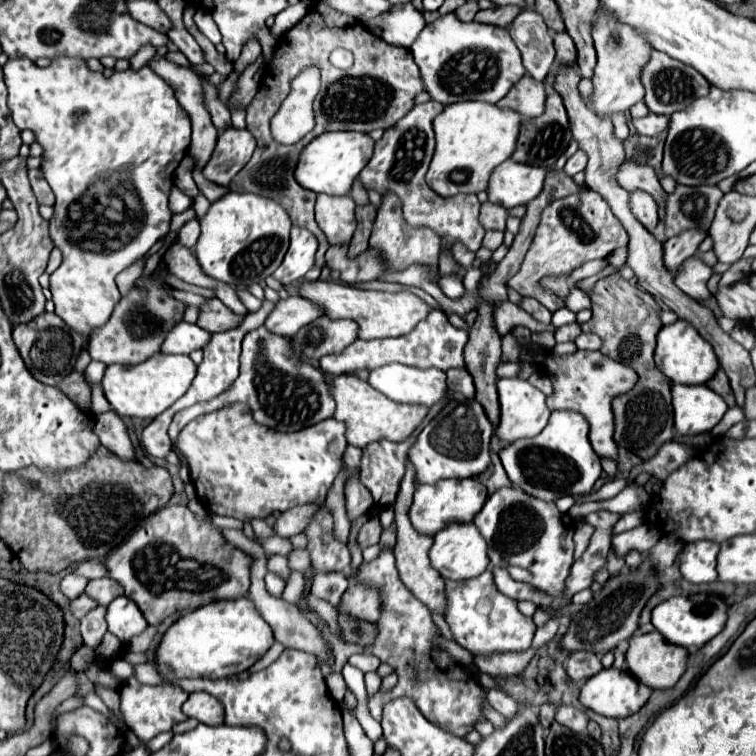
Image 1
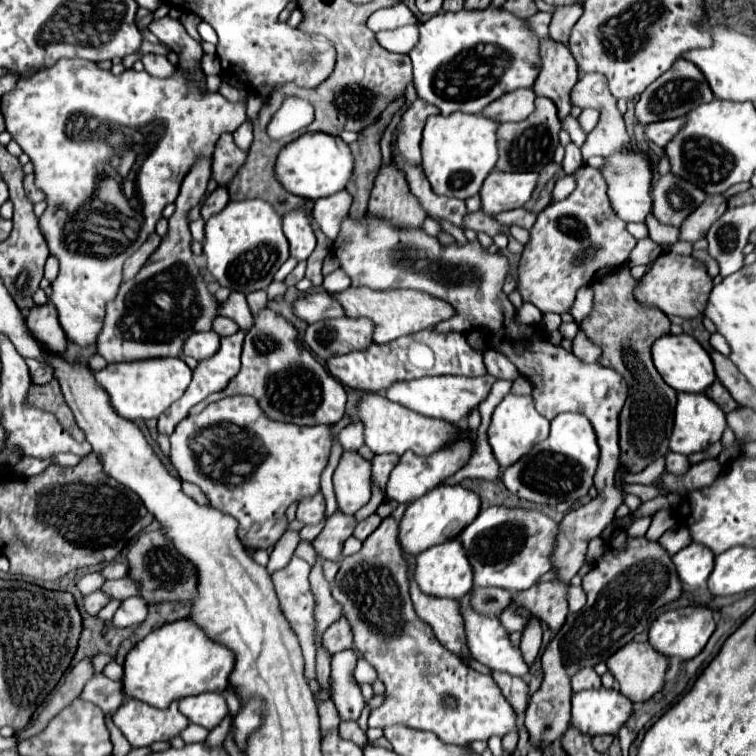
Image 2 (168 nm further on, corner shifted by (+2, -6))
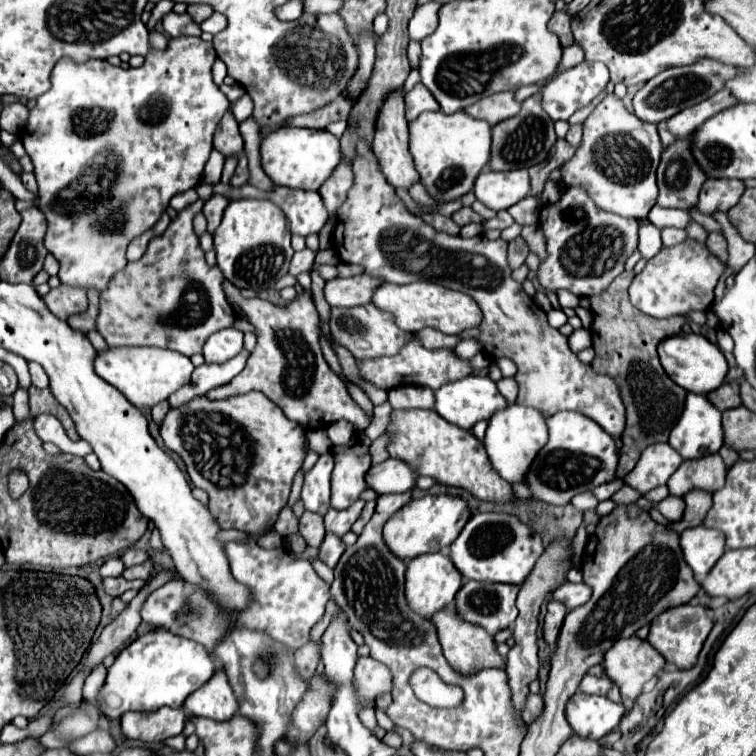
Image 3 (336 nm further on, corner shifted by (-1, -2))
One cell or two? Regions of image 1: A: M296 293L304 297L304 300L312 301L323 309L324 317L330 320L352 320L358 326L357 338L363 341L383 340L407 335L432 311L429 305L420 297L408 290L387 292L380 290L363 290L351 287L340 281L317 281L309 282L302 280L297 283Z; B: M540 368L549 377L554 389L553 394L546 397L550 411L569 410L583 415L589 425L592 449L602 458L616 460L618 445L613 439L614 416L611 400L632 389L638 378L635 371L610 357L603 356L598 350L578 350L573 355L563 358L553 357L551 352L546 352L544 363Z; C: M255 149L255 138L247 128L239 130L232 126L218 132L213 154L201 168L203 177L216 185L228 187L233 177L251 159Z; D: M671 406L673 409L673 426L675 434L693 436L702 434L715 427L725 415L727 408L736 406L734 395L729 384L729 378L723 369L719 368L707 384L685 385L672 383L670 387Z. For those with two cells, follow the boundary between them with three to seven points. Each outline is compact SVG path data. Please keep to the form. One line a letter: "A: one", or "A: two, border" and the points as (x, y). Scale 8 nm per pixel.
A: one
B: one
C: one
D: two, border (705, 385), (713, 390), (728, 407)

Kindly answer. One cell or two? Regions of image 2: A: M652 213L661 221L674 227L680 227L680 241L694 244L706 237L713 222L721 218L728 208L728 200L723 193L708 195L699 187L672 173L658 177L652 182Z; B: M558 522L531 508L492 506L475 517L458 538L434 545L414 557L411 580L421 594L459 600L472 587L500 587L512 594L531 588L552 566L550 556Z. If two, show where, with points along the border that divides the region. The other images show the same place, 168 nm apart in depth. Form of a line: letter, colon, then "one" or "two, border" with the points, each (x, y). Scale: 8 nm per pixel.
A: two, border (707, 194), (693, 210), (680, 226)
B: two, border (458, 538), (468, 559), (474, 585)

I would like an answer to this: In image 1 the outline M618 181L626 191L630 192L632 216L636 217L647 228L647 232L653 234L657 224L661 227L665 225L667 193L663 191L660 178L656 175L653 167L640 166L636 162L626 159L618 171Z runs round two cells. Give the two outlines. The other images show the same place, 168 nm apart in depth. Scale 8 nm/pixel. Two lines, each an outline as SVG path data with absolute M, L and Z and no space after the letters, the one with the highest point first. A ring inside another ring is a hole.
M624 160L622 168L618 171L619 184L629 192L645 192L658 206L659 225L663 227L666 220L667 193L660 185L660 178L653 167L640 166L632 160Z
M630 192L630 206L632 216L647 228L647 232L653 234L659 223L659 217L658 206L651 195L645 192Z

